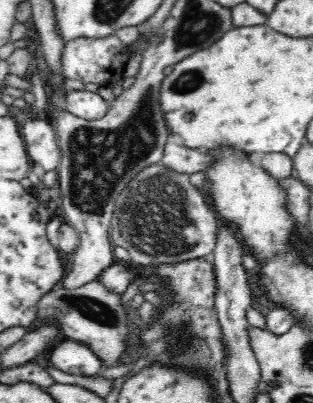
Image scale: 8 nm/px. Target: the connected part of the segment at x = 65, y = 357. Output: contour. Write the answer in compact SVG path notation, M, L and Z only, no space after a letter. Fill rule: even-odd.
M70 340L50 349L47 361L50 368L56 368L66 374L90 376L103 370L101 362L88 347Z

